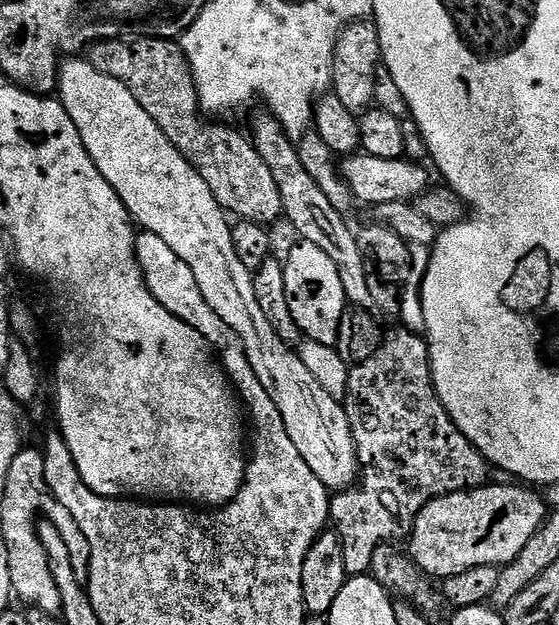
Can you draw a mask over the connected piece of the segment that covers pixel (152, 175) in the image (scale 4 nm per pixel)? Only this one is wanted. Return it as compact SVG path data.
M73 56L68 60L62 61L59 67L59 101L71 116L71 120L75 124L75 128L91 156L91 160L99 168L99 172L107 180L107 184L111 184L111 188L115 188L115 192L120 196L125 209L129 211L132 221L142 231L159 236L163 240L163 244L167 244L167 248L171 248L171 252L175 252L175 256L179 256L179 260L183 260L187 264L187 268L191 268L191 272L195 272L195 284L199 284L199 292L203 292L203 300L207 300L207 304L211 304L215 316L219 316L219 320L223 320L223 324L227 324L239 336L241 347L245 350L247 360L251 364L251 368L255 368L255 376L259 376L259 384L263 384L263 388L267 388L267 396L271 396L271 400L275 400L275 408L279 408L279 416L283 416L283 424L287 428L287 436L291 436L295 448L299 448L299 456L303 456L303 460L307 460L307 468L311 468L311 472L315 472L315 476L319 476L319 480L331 492L340 492L353 486L358 481L359 471L356 444L352 438L352 428L349 427L349 420L345 414L344 405L338 399L332 398L327 392L323 392L323 388L315 380L315 376L311 376L311 368L307 368L307 364L303 364L300 353L294 347L287 345L279 336L279 332L275 332L271 320L267 320L267 316L263 316L263 308L259 308L259 299L255 297L253 271L243 268L243 263L239 261L239 256L235 252L235 244L233 243L233 228L230 219L227 217L227 211L217 203L215 196L211 196L211 188L207 188L203 176L199 176L196 168L177 151L175 144L171 144L171 140L167 140L163 128L159 128L159 124L155 124L155 120L145 111L143 104L139 104L139 100L135 100L133 93L119 80L115 80L111 76L96 70L88 60L82 60L80 57Z

